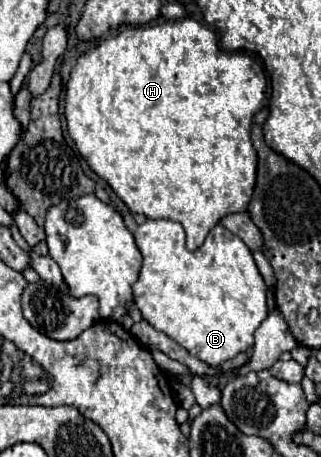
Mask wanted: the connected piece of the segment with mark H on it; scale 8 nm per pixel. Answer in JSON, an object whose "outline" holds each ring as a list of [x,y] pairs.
{"outline":[[[176,19],[176,21],[162,21],[162,23],[150,23],[142,27],[128,27],[120,31],[116,37],[106,39],[98,47],[86,51],[78,57],[76,65],[70,71],[70,79],[66,83],[66,95],[64,95],[64,115],[68,123],[68,135],[76,143],[80,155],[86,159],[90,169],[104,179],[114,193],[128,205],[132,213],[146,215],[148,219],[170,219],[182,223],[188,235],[188,249],[200,249],[208,231],[228,213],[246,211],[248,201],[252,197],[254,181],[256,181],[256,151],[250,141],[250,125],[254,113],[260,109],[262,101],[266,97],[266,73],[256,57],[248,53],[226,53],[216,43],[216,33],[208,29],[206,25],[194,21],[194,19]]]}

